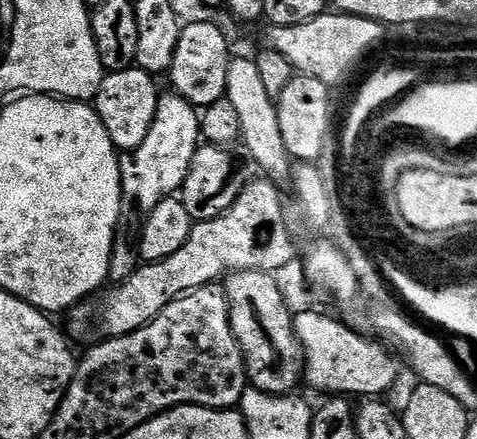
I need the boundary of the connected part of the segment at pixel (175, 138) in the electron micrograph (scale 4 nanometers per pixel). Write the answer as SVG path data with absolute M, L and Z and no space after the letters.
M174 90L164 91L157 102L153 126L149 126L149 134L145 134L145 142L141 142L134 152L120 155L123 214L117 222L115 249L109 258L109 280L112 285L123 284L139 269L139 235L149 214L182 189L193 166L193 158L201 146L200 119L200 113L188 100L181 98Z

